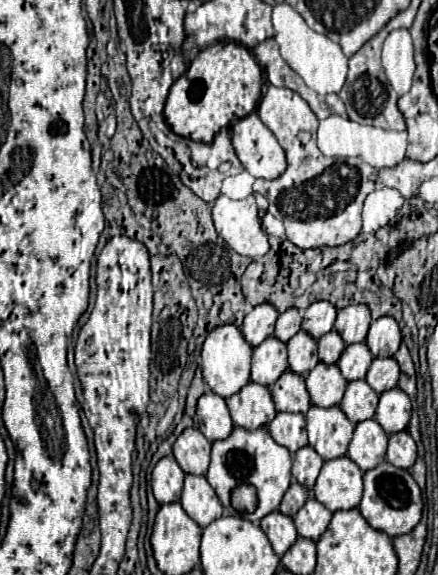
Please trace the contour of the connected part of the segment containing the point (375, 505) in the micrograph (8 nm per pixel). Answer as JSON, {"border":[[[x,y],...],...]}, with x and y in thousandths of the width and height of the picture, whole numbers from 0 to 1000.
{"border":[[[872,802],[872,809],[858,809],[831,823],[831,861],[817,885],[854,920],[877,923],[886,934],[927,930],[954,913],[963,899],[959,847],[932,816],[909,816],[886,802]]]}

